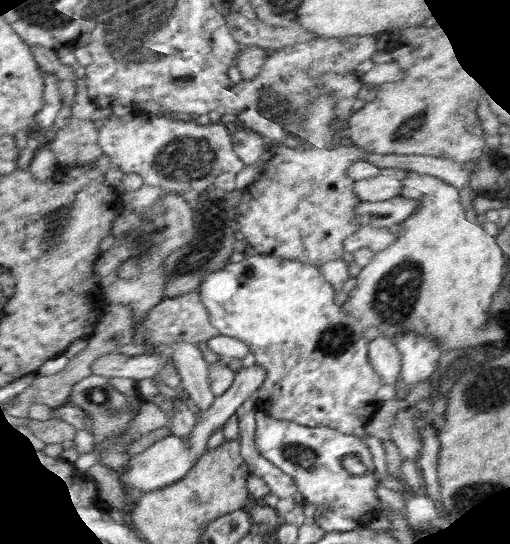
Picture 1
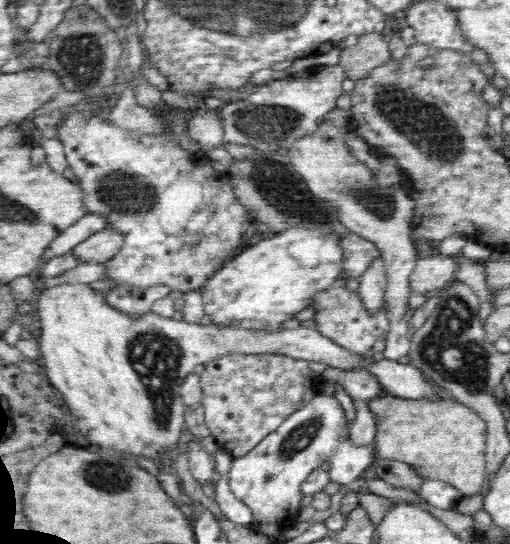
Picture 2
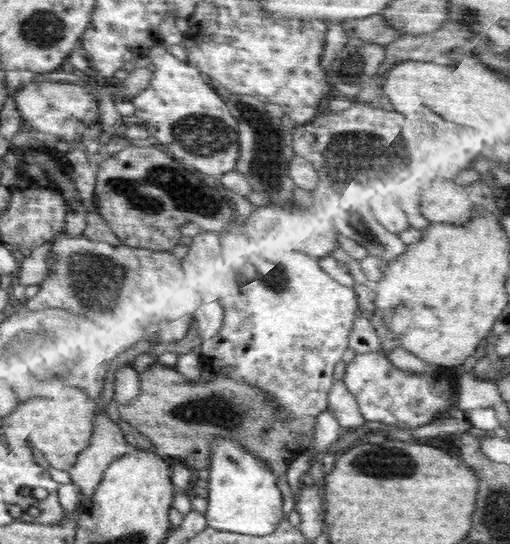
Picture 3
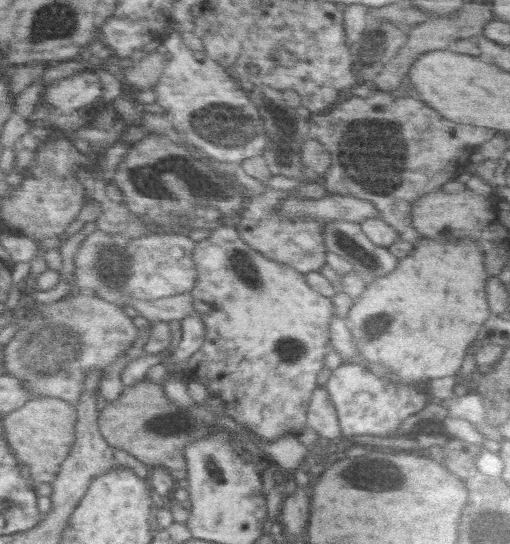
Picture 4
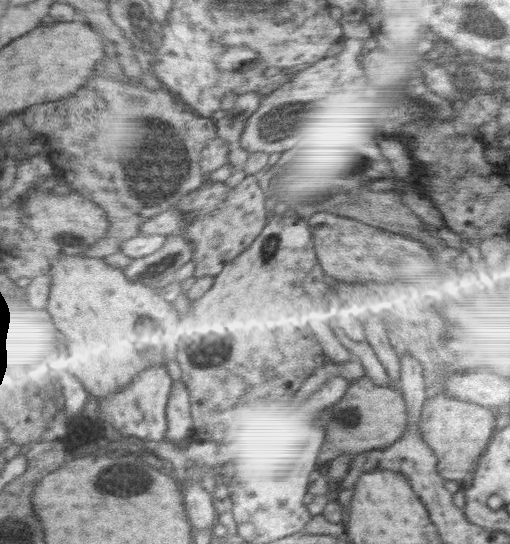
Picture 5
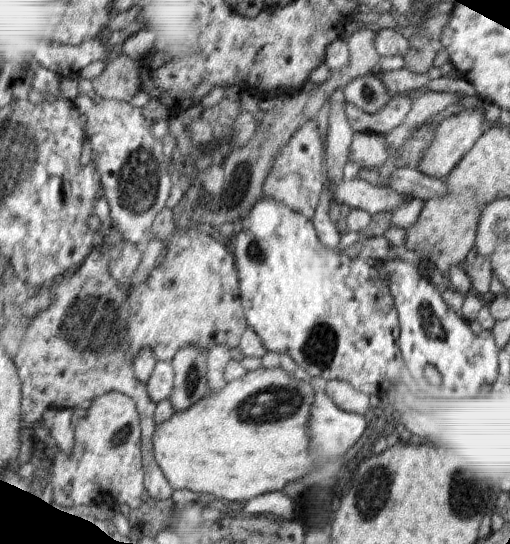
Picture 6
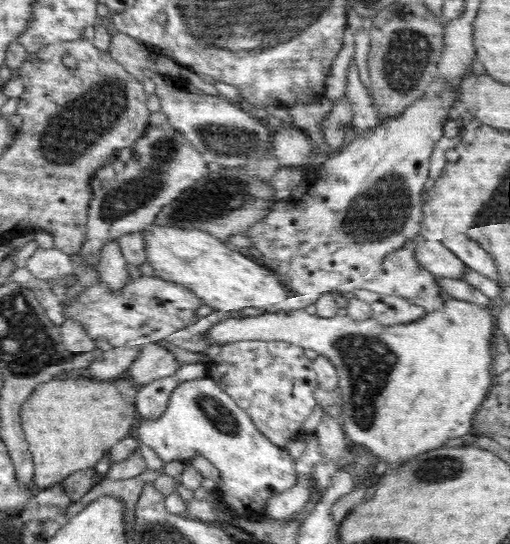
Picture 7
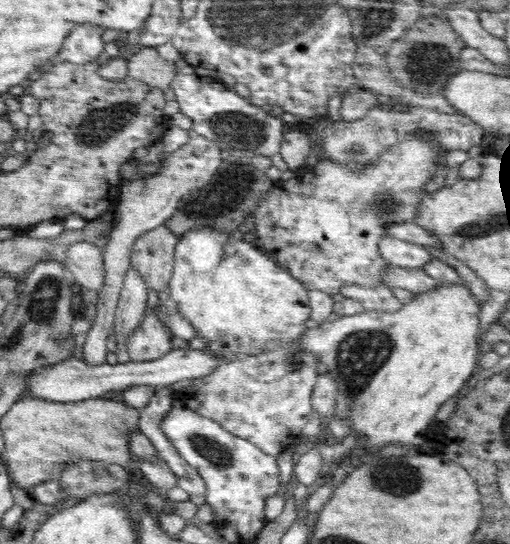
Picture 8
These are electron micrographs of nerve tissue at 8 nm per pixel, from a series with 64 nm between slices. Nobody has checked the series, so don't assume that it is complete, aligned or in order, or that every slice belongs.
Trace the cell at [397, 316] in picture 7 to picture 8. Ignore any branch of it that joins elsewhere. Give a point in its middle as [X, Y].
[373, 299]

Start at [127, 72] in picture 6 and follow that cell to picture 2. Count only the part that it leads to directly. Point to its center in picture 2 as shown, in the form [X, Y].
[371, 51]

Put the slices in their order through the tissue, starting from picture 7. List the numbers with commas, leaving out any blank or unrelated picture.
7, 2, 8, 1, 6, 5, 4, 3

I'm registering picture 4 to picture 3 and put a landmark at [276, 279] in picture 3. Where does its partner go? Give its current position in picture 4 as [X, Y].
[259, 291]

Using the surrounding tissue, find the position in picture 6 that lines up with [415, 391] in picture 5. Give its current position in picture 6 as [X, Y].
[437, 187]

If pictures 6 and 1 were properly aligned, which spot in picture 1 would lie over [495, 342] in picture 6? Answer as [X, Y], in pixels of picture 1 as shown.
[316, 528]

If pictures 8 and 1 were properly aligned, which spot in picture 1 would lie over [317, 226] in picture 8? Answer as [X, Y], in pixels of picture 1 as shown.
[300, 202]

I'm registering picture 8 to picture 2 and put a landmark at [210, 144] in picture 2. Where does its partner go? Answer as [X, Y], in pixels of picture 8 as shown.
[289, 156]

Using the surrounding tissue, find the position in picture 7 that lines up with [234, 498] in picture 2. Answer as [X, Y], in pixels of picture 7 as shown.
[292, 492]

